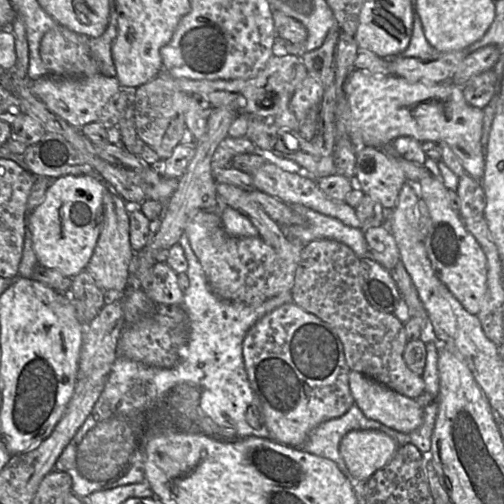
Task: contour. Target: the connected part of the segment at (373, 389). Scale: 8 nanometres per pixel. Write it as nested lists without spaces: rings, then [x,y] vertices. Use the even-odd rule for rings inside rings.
[[[350,370],[349,387],[355,404],[363,414],[398,432],[409,434],[423,422],[423,408],[414,398],[400,394],[363,373]]]

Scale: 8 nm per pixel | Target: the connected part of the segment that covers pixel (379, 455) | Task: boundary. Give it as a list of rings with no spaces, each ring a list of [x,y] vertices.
[[[352,430],[340,443],[340,454],[356,478],[367,481],[392,459],[400,446],[378,430]]]

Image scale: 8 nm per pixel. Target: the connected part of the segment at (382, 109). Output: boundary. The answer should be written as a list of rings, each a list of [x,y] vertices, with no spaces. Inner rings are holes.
[[[355,69],[345,82],[345,93],[349,105],[347,132],[353,145],[384,148],[401,136],[425,141],[444,142],[458,156],[465,173],[481,182],[484,176],[485,151],[481,144],[483,127],[483,109],[469,105],[463,94],[463,87],[446,81],[442,83],[409,82],[398,76],[373,75],[364,70]]]

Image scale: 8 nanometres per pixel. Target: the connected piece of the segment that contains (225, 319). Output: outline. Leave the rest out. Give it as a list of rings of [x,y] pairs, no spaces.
[[[184,232],[179,240],[180,246],[183,248],[185,257],[188,262],[187,275],[189,278],[189,287],[184,293],[182,307],[187,312],[190,322],[190,330],[187,344],[181,349],[181,360],[173,368],[158,368],[147,366],[140,362],[131,360],[124,355],[120,355],[112,366],[109,378],[105,385],[104,391],[96,402],[91,414],[88,416],[82,427],[66,446],[62,454],[55,463],[54,470],[67,473],[72,479],[72,492],[78,497],[87,497],[96,491],[112,489],[118,486],[143,483],[145,481],[145,449],[148,441],[158,432],[165,430],[179,431],[189,434],[206,435],[216,440],[234,441],[247,437],[270,438],[269,431],[266,427],[262,414],[260,401],[253,391],[248,374],[245,369],[243,358],[243,342],[249,329],[263,316],[282,306],[283,304],[294,303],[291,292],[282,293],[278,296],[269,298],[260,304],[247,304],[243,302],[227,301],[216,296],[211,290],[206,275],[201,264],[192,250],[188,235]]]

